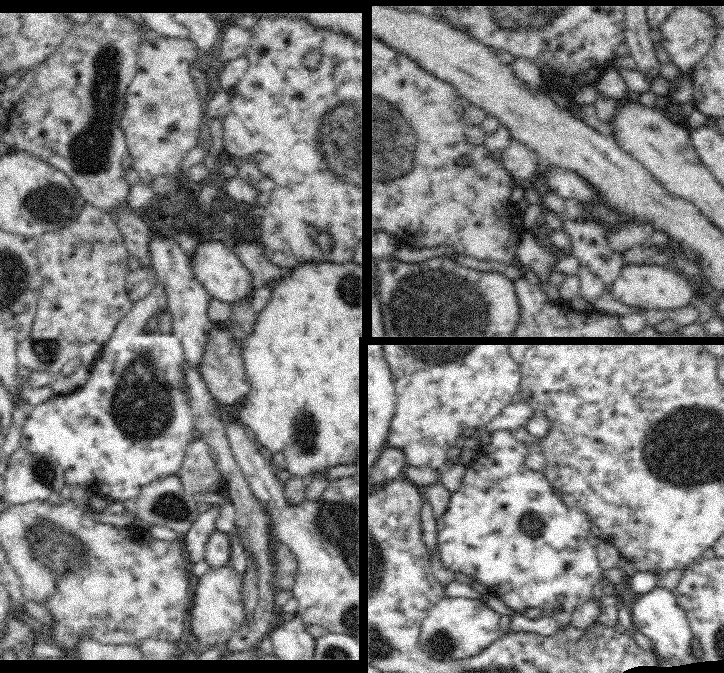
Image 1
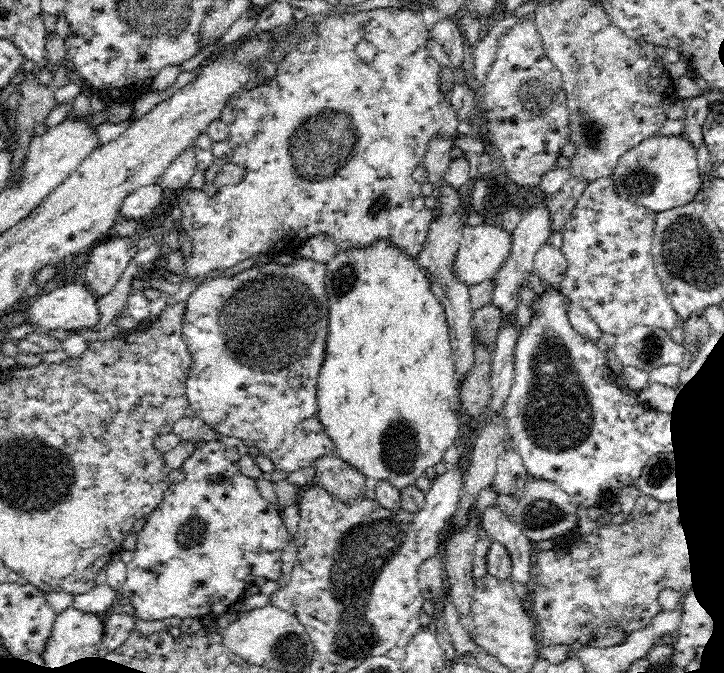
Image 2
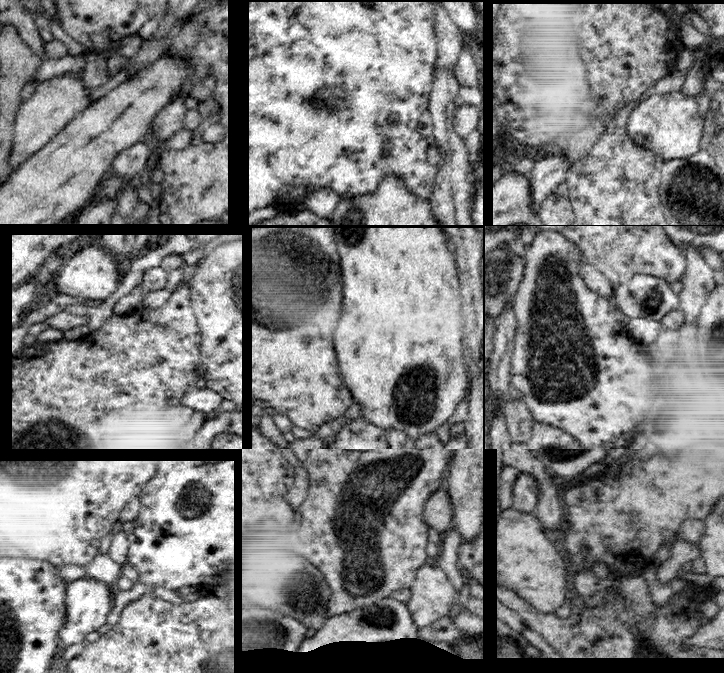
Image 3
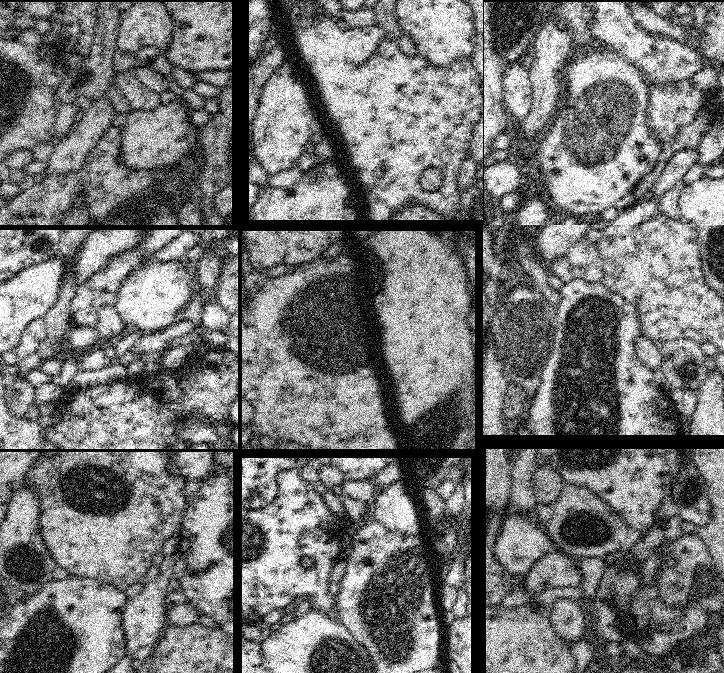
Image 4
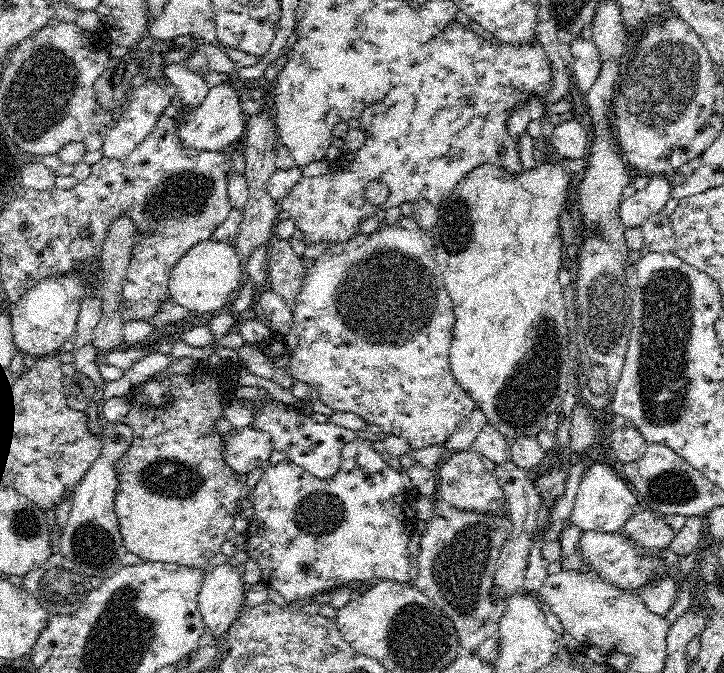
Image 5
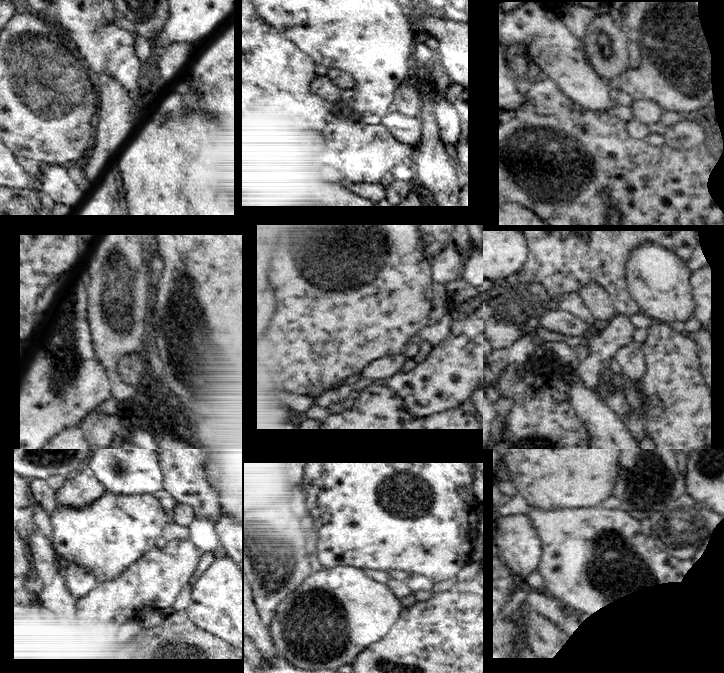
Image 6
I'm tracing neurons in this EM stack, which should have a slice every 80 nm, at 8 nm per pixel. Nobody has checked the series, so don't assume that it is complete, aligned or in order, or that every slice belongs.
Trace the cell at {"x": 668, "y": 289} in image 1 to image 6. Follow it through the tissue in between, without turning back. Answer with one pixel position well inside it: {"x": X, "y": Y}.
{"x": 490, "y": 248}

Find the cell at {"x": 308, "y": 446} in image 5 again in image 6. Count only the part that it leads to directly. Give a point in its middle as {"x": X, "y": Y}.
{"x": 448, "y": 375}

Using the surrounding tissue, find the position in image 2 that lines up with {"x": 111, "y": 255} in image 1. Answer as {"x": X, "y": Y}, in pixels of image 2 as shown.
{"x": 581, "y": 235}

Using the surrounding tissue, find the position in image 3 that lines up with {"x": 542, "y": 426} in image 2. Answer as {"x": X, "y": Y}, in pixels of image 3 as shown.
{"x": 548, "y": 378}

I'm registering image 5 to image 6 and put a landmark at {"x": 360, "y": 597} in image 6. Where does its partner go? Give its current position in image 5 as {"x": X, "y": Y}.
{"x": 373, "y": 610}

